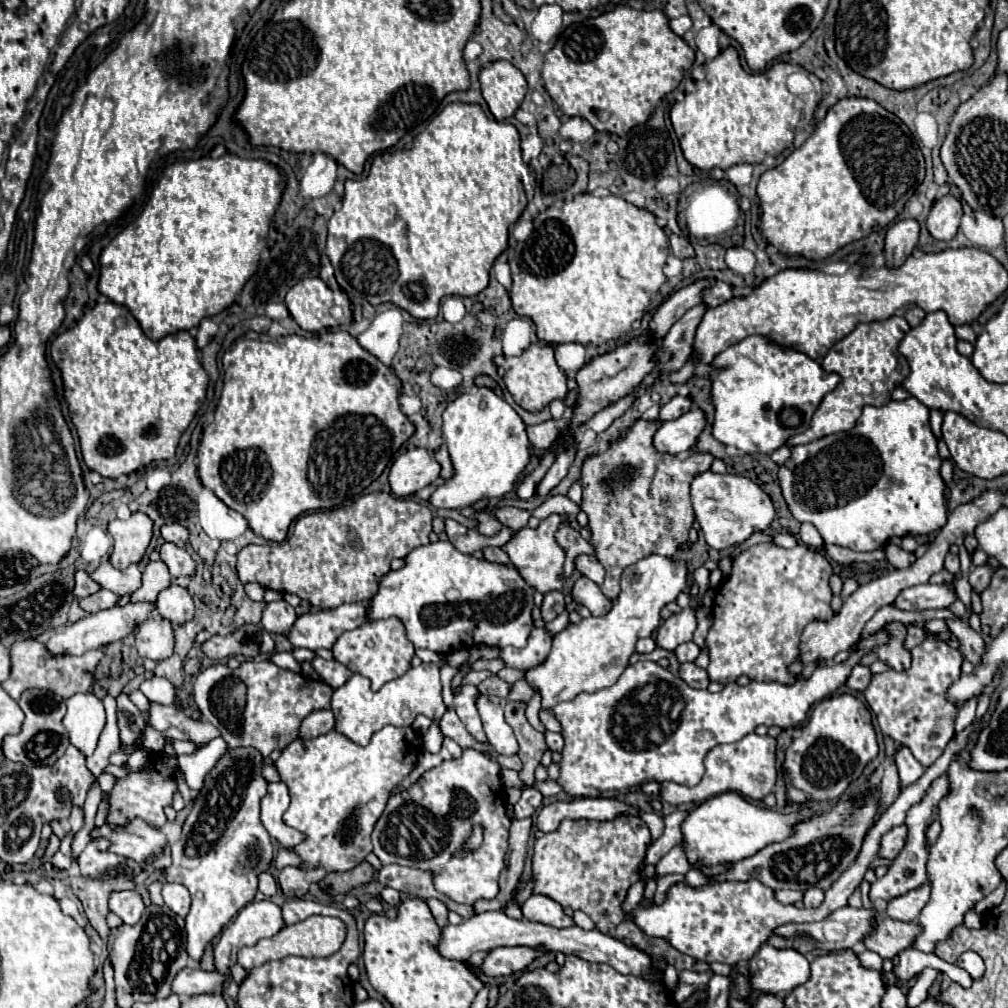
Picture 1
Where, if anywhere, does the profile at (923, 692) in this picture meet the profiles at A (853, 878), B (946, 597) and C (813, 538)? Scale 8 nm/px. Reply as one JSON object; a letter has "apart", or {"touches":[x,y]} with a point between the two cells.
{"A":{"touches":[941,753]},"B":"apart","C":"apart"}

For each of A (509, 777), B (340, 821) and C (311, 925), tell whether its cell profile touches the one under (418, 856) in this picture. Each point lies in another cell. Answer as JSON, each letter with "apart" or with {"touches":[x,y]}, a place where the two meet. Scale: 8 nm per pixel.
{"A":{"touches":[501,780]},"B":{"touches":[376,822]},"C":"apart"}

